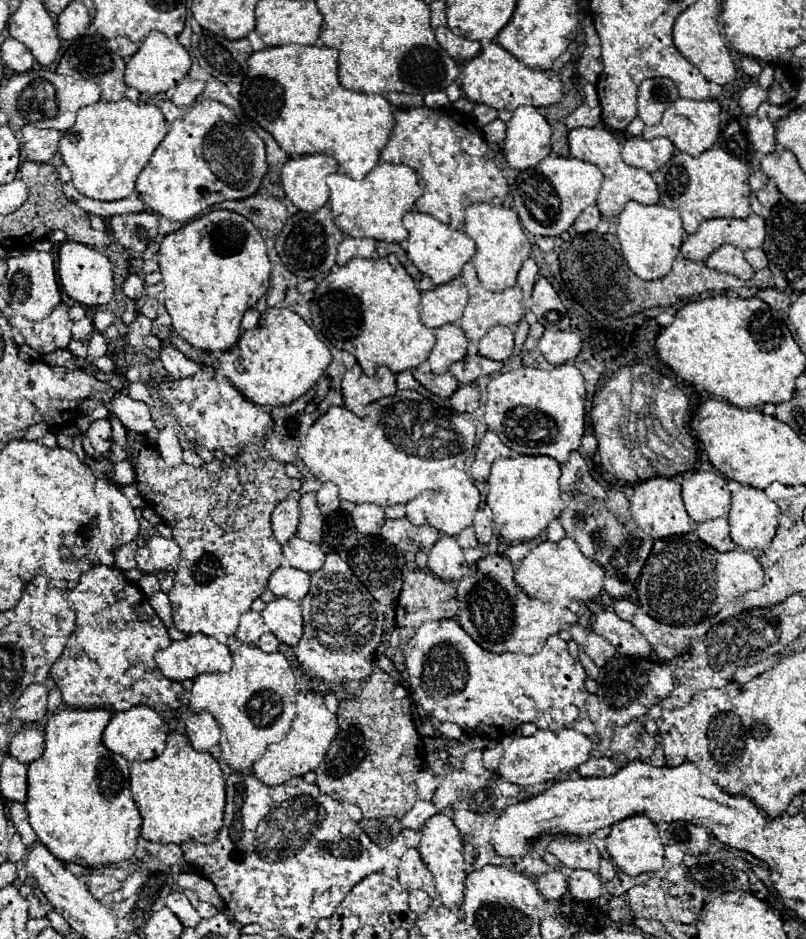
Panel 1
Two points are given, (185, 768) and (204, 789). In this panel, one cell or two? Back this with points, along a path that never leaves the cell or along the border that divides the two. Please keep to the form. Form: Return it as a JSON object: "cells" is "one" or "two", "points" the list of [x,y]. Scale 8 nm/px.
{"cells":"one","points":[[191,774]]}

